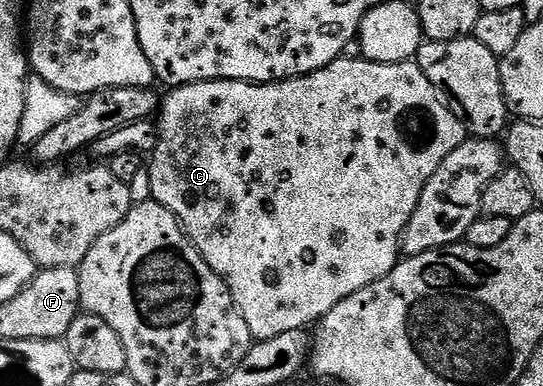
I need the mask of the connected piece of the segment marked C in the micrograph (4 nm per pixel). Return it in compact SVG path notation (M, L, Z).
M344 56L338 58L329 64L325 64L325 68L321 68L317 72L309 72L300 78L286 78L284 82L190 82L188 86L177 86L168 89L166 91L167 98L165 94L157 111L159 139L149 155L152 184L151 197L154 201L160 202L165 208L169 208L169 212L175 214L175 217L179 219L179 223L183 225L183 230L187 233L188 238L199 250L199 255L205 260L205 264L209 264L209 268L213 268L213 272L217 272L217 276L227 285L235 301L235 307L241 312L241 316L245 316L245 324L249 324L249 332L255 342L273 340L273 336L282 336L285 332L307 330L314 327L330 310L337 308L337 304L341 304L341 300L353 296L353 292L361 292L361 288L365 288L385 277L401 261L403 233L421 200L421 192L425 188L425 184L433 176L433 172L437 172L437 168L441 168L441 160L445 160L445 156L449 156L449 152L453 152L469 137L462 120L447 107L442 94L431 83L429 76L425 76L425 72L419 67L418 61L381 64L380 62L369 62L362 56L354 57Z

